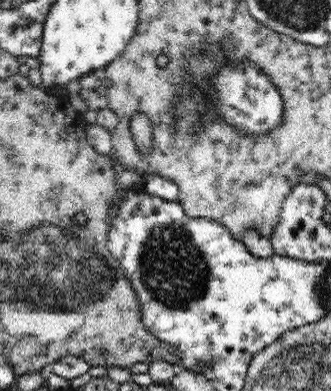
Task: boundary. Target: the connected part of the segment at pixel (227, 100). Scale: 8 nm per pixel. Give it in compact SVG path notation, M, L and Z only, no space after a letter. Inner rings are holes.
M223 63L215 79L215 107L219 117L229 121L229 127L258 136L270 134L283 119L283 98L271 83L268 75L250 63Z

